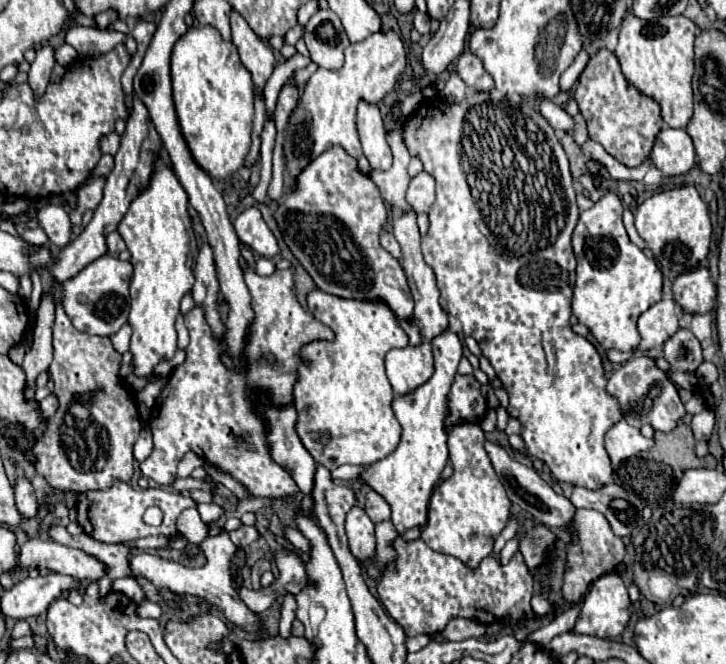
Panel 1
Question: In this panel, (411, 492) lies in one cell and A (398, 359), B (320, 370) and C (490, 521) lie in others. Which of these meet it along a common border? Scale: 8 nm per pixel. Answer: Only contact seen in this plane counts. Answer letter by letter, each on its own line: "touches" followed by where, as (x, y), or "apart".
A: touches (430, 375)
B: touches (400, 435)
C: touches (428, 503)

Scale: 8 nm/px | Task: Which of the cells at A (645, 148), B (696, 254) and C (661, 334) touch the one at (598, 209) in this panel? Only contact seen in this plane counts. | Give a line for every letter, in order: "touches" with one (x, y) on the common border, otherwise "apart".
A: apart
B: touches (657, 265)
C: touches (638, 319)

